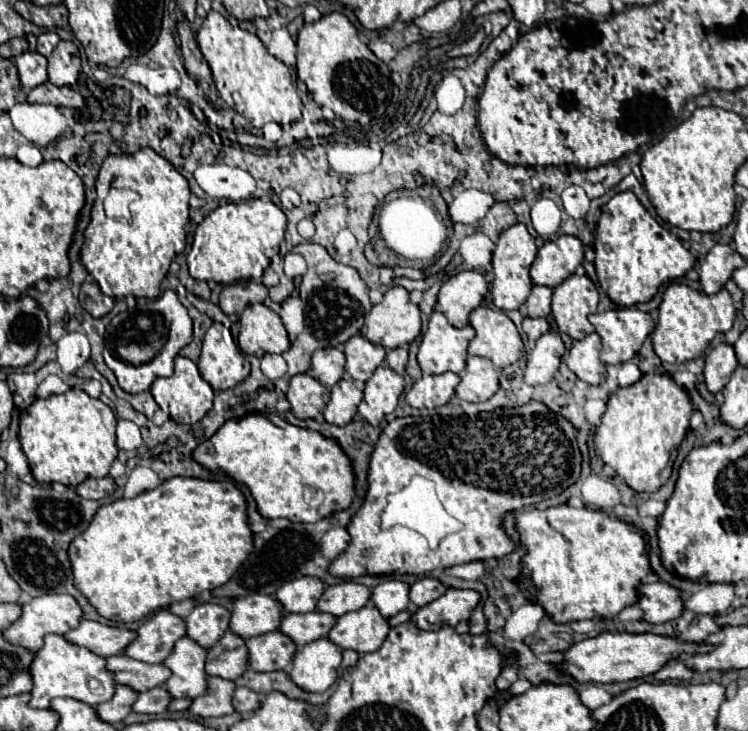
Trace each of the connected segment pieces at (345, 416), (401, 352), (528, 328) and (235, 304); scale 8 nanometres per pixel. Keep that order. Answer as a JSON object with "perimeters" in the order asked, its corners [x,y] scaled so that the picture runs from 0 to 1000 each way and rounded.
{"perimeters":[[[[455,520],[444,536],[441,550],[433,558],[433,572],[439,580],[460,583],[479,564],[479,553],[484,550],[484,534],[476,531],[473,520]]],[[[527,476],[527,479],[519,479],[519,482],[516,482],[513,501],[524,503],[527,509],[540,512],[543,495],[545,495],[545,479],[543,479],[543,476]]],[[[701,435],[701,438],[698,438],[698,449],[701,449],[701,454],[706,457],[709,471],[717,468],[719,460],[725,460],[727,454],[735,451],[735,446],[733,446],[733,440],[730,440],[727,435]]],[[[316,386],[302,391],[294,399],[294,421],[305,430],[305,432],[318,432],[324,430],[324,424],[334,416],[350,413],[356,408],[358,397],[350,389],[340,389],[340,386]]]]}

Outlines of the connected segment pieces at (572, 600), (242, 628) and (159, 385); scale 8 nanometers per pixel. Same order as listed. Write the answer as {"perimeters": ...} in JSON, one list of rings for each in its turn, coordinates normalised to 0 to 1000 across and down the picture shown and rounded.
{"perimeters":[[[[759,689],[730,698],[714,695],[693,706],[693,725],[698,744],[706,752],[698,763],[698,774],[701,780],[709,780],[709,791],[719,807],[717,824],[738,843],[741,851],[765,851],[797,843],[821,845],[829,834],[853,824],[853,802],[858,791],[872,782],[858,725],[848,717],[816,709],[805,698],[765,695]]],[[[332,813],[313,824],[307,862],[324,873],[348,870],[372,862],[377,843],[380,834],[374,834],[374,824],[369,824],[366,815]]],[[[235,487],[233,492],[233,512],[225,517],[209,517],[206,525],[201,528],[201,536],[209,547],[209,553],[230,569],[238,580],[262,580],[281,558],[283,558],[283,531],[281,525],[267,514],[265,501],[246,487]]]]}

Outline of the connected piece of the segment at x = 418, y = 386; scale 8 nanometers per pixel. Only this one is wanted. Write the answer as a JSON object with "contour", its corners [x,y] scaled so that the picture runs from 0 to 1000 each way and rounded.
{"contour":[[[596,509],[596,512],[586,512],[586,514],[567,512],[543,536],[543,550],[551,558],[594,555],[604,544],[607,531],[610,531],[612,523],[615,523],[615,517],[607,509]]]}

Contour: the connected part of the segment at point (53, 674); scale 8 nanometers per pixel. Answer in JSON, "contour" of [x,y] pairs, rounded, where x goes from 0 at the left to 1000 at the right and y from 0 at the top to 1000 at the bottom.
{"contour":[[[80,867],[59,870],[59,884],[56,889],[48,892],[48,900],[40,917],[43,917],[43,930],[45,930],[45,941],[40,947],[43,969],[64,969],[67,960],[80,952],[94,952],[120,966],[131,966],[142,960],[144,955],[150,955],[150,949],[155,947],[155,930],[150,927],[150,919],[142,914],[142,900],[123,895],[112,884],[102,884],[91,878]]]}

